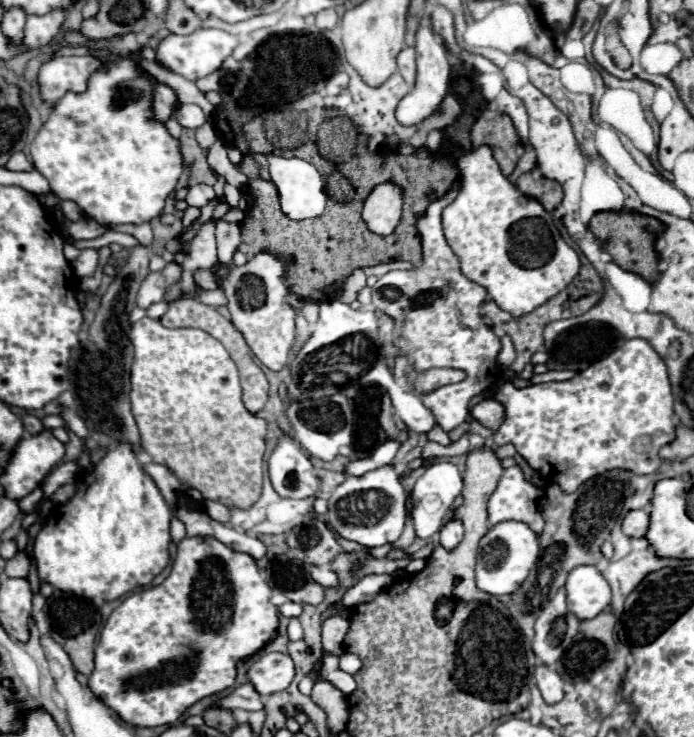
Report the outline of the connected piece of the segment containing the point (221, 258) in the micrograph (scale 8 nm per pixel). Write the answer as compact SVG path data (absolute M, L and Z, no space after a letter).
M218 220L216 222L216 243L218 262L222 266L232 264L232 256L240 246L240 228L238 228L238 224Z

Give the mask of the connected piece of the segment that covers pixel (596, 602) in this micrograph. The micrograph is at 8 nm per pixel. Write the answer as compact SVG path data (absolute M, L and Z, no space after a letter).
M576 566L566 580L568 610L578 620L596 618L610 606L610 586L596 566Z

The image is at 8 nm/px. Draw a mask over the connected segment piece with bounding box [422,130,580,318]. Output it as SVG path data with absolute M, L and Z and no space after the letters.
M432 130L422 146L432 154L448 154L458 166L458 194L442 212L444 234L462 262L464 276L482 284L488 290L488 296L498 304L498 308L516 318L522 314L530 314L532 310L554 298L558 292L562 292L574 280L580 270L580 258L576 250L568 246L566 240L560 236L558 228L554 226L552 214L546 212L538 200L524 196L516 188L516 184L512 184L500 172L500 166L488 146L464 152L460 146L452 144L442 130Z

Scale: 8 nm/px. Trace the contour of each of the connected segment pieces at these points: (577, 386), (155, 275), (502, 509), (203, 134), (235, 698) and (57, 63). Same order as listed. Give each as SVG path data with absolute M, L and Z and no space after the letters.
M644 338L626 340L606 358L594 362L572 380L532 384L526 388L514 388L504 384L498 388L496 400L506 408L506 420L492 438L494 446L512 442L518 454L542 474L548 482L558 482L562 490L574 492L580 484L606 470L622 468L634 474L650 474L660 466L658 450L674 440L674 398L670 390L668 370L658 352Z
M176 262L166 264L166 268L160 270L160 272L150 272L144 278L142 286L140 286L140 292L138 292L138 298L136 298L136 306L148 308L150 304L164 300L166 288L180 280L180 272L182 272L182 268Z
M518 464L504 470L496 492L490 496L490 516L488 524L496 526L498 522L516 520L526 522L538 536L542 534L542 506L546 492L536 484L524 478L524 472Z
M206 122L206 124L202 124L198 130L196 130L196 140L198 140L198 144L202 146L202 148L210 148L216 140L218 140L218 132L216 132L216 126L214 126L214 122Z
M244 684L244 686L236 688L230 696L222 698L218 702L218 706L228 708L228 710L236 710L236 708L242 708L242 710L264 710L262 696L250 684Z
M60 56L46 62L40 70L40 88L46 102L58 102L68 90L84 92L88 76L102 62L94 56Z

